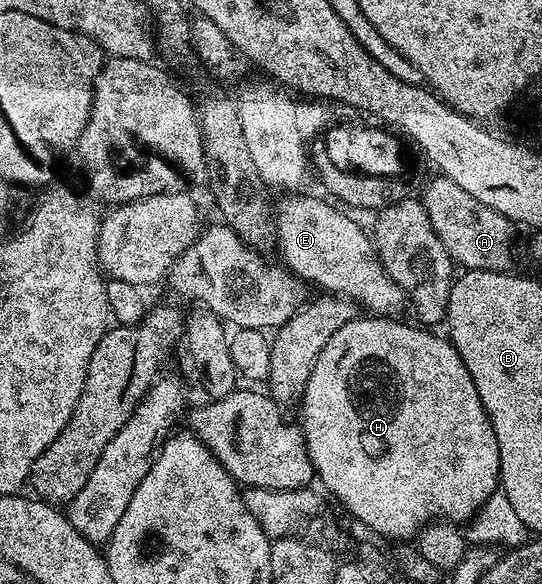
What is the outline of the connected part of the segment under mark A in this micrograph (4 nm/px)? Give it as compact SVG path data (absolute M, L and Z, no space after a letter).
M436 175L433 178L433 181L424 189L422 202L425 213L432 224L432 229L436 233L437 242L445 245L445 249L452 257L453 262L464 271L481 269L491 273L509 272L513 268L512 229L514 229L514 223L506 215L486 207L486 203L478 203L478 199L474 199L474 195L469 195L468 192L462 191L462 187L458 187L458 183L454 183L448 177Z

